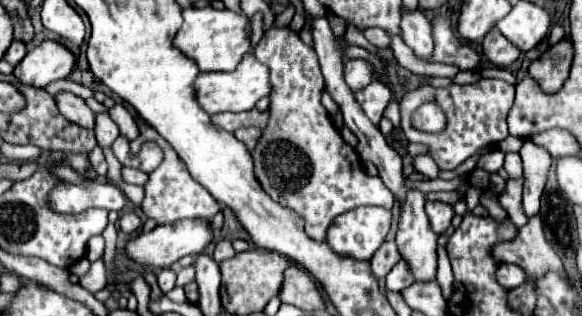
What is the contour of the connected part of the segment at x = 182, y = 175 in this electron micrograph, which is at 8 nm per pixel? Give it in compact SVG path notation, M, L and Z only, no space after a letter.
M134 116L134 120L138 124L140 134L136 140L130 142L130 150L138 152L144 142L156 142L164 150L164 162L156 170L150 172L148 182L144 184L146 196L140 206L144 210L144 214L148 218L154 218L158 224L160 222L178 222L184 218L202 218L202 220L210 222L220 212L220 204L212 198L212 194L206 188L202 188L196 180L192 180L192 176L186 170L186 164L178 158L174 148L166 140L162 140L162 136L158 136L158 132L154 128L150 128L150 124L146 124L140 116Z

